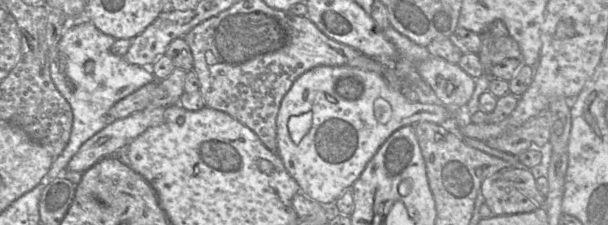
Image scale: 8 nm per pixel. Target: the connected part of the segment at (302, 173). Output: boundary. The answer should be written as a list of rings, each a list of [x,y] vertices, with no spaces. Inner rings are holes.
[[[317,66],[314,67],[302,75],[300,75],[292,84],[288,92],[283,97],[279,112],[277,115],[276,126],[277,126],[277,154],[283,161],[283,164],[290,174],[290,176],[297,182],[300,187],[300,191],[305,193],[307,196],[313,200],[319,202],[323,206],[332,207],[334,202],[341,194],[347,190],[351,189],[353,183],[359,178],[363,170],[365,169],[367,163],[376,154],[379,147],[388,139],[388,137],[393,134],[396,130],[403,126],[415,125],[419,122],[432,122],[439,124],[446,121],[453,116],[452,110],[447,108],[445,105],[432,104],[432,103],[420,103],[410,102],[407,100],[400,89],[393,88],[385,81],[385,79],[378,73],[372,71],[365,71],[359,68],[350,66]],[[380,101],[383,109],[390,110],[389,120],[382,124],[378,122],[375,116],[375,102]]]

